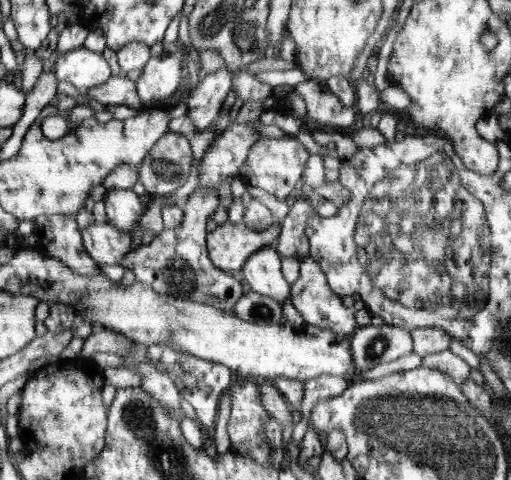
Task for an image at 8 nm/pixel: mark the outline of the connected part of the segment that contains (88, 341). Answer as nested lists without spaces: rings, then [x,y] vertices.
[[[95,330],[86,339],[83,339],[83,345],[80,349],[80,359],[89,358],[98,351],[104,353],[117,353],[121,357],[129,352],[131,340],[126,339],[122,335],[117,335],[114,331],[110,330]]]

